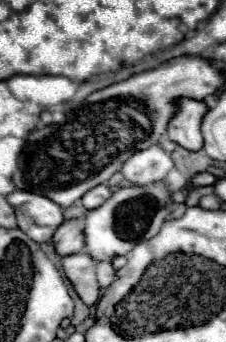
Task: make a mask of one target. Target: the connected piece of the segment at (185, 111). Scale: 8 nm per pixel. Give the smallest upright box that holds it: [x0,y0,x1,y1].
[167,97,207,151]

